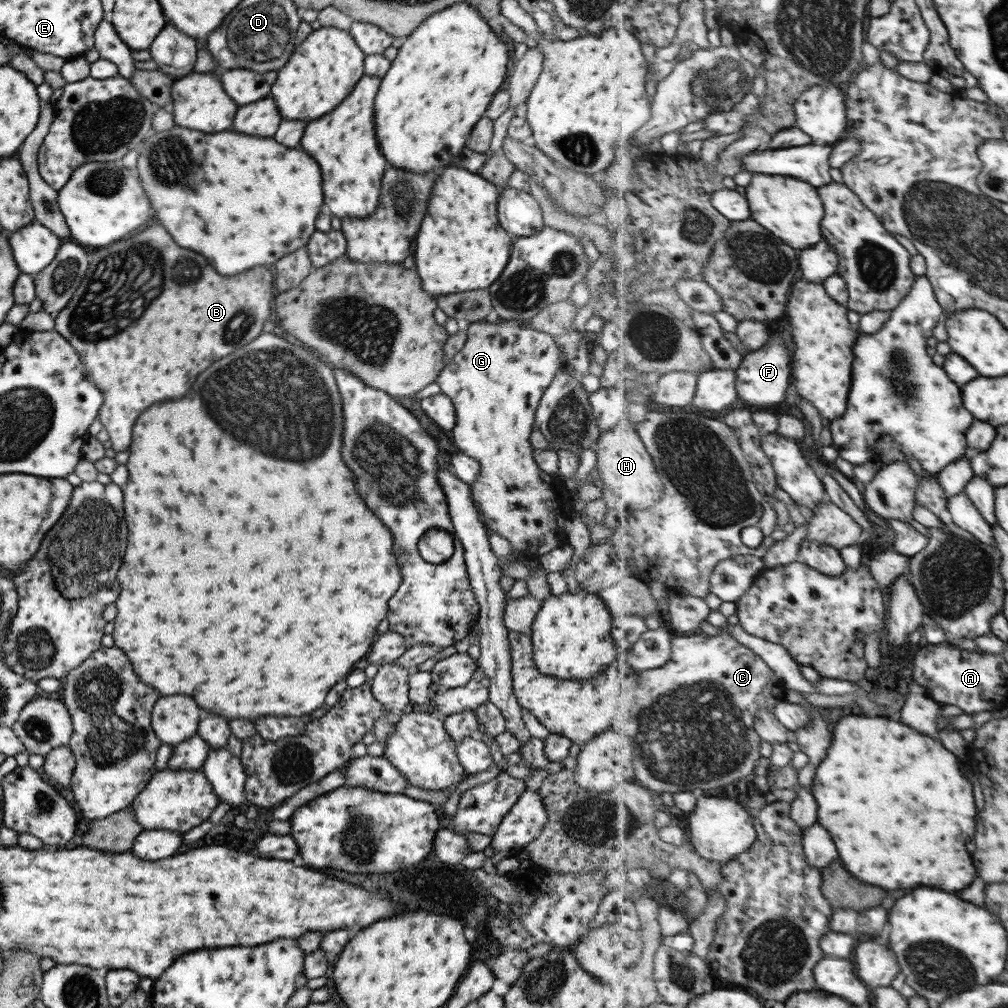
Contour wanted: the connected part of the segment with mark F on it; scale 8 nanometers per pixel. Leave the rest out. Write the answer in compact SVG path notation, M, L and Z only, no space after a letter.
M773 332L771 342L768 345L762 346L759 350L748 352L742 363L736 370L737 390L739 398L750 409L763 409L775 404L781 404L786 400L788 395L788 387L793 378L793 352L783 342L779 336L775 336Z

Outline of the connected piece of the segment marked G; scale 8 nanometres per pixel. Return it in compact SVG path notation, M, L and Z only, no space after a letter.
M505 319L499 324L492 324L483 321L476 321L470 323L466 329L466 339L463 346L452 356L451 359L446 361L446 365L439 371L435 382L440 388L440 393L444 394L454 406L454 415L456 418L454 427L450 432L453 432L453 444L459 448L462 454L473 458L473 460L479 463L480 469L477 478L470 484L471 498L474 505L478 510L480 521L487 528L489 533L495 532L499 536L505 538L511 545L514 552L525 554L535 554L535 556L541 556L557 548L560 544L565 542L564 524L569 518L570 508L572 507L573 495L560 482L558 475L547 475L543 472L533 461L532 446L529 444L528 438L530 432L534 426L534 410L536 409L538 400L543 394L543 391L547 388L547 385L551 382L551 379L558 372L558 369L565 366L562 354L560 350L553 342L553 337L549 336L546 332L539 332L529 325L521 324L521 321Z

